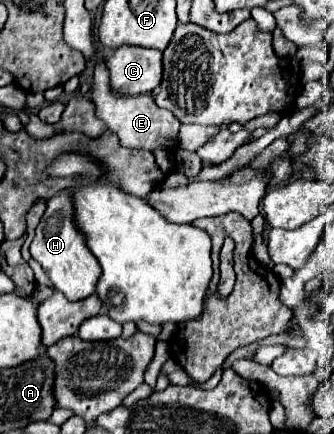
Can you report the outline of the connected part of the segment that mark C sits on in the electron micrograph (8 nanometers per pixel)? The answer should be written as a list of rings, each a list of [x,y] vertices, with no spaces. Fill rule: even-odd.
[[[121,46],[107,60],[111,88],[123,96],[149,94],[161,84],[161,52],[137,46]]]

